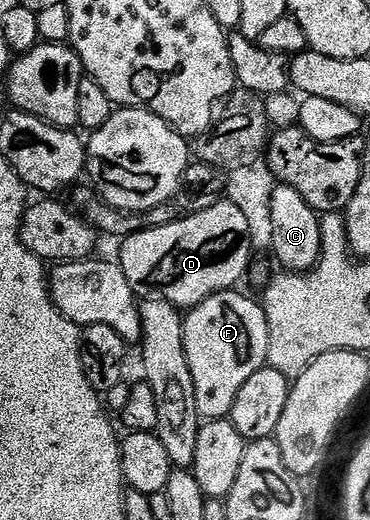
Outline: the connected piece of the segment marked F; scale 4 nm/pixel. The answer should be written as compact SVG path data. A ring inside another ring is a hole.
M238 289L206 298L183 319L183 347L195 385L197 412L203 420L223 420L230 415L237 392L262 366L267 365L269 324L267 311Z

